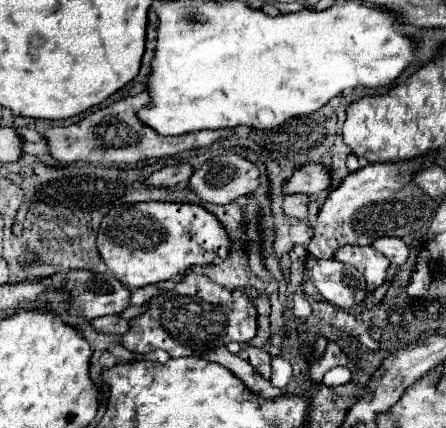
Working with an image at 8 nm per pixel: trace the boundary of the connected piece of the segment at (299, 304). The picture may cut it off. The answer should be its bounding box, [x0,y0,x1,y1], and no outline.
[292,292,312,318]

